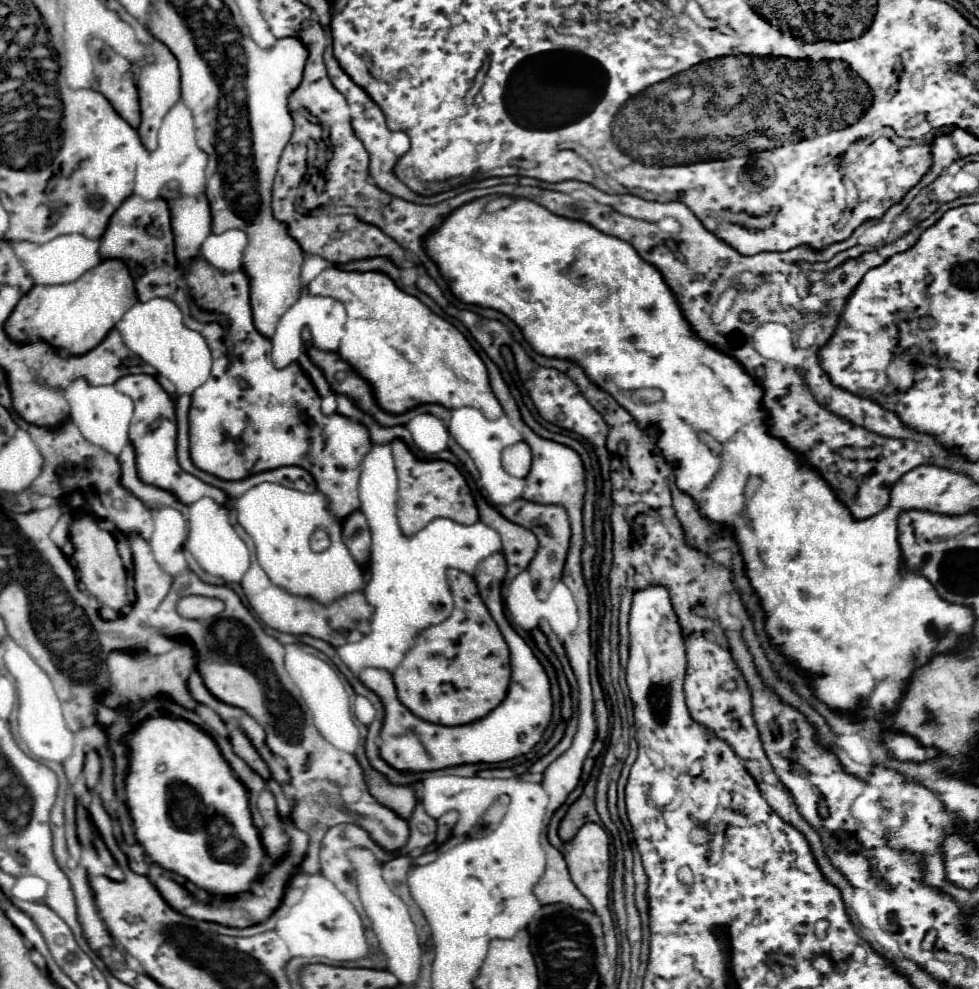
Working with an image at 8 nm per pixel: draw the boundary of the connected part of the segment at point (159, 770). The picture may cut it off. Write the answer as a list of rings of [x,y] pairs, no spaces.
[[[153,716],[147,718],[129,738],[129,774],[125,780],[127,806],[133,818],[135,836],[149,858],[171,870],[211,896],[229,898],[229,894],[245,894],[257,882],[265,858],[259,830],[251,820],[249,798],[245,786],[233,776],[229,764],[221,756],[213,738],[181,718]]]

